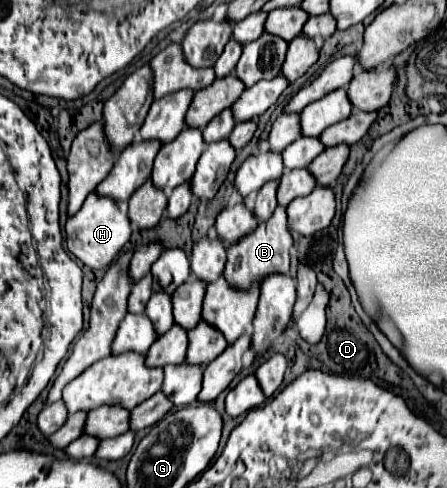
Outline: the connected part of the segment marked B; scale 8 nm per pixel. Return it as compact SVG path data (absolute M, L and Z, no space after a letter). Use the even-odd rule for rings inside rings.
M277 207L275 215L271 215L267 223L259 223L259 227L247 239L243 239L243 243L227 249L227 265L223 275L233 289L245 291L253 283L261 283L267 275L289 273L289 249L293 245L293 239L285 215L285 207Z

